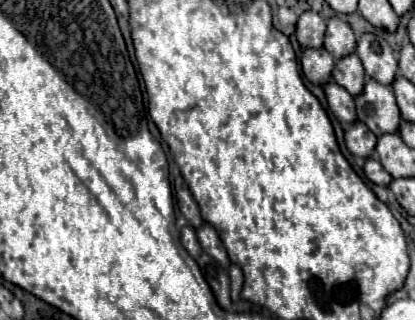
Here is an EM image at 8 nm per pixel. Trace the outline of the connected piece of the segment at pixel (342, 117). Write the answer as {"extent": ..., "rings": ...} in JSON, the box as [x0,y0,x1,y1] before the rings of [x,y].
{"extent":[325,81,357,123],"rings":[[[329,81],[325,87],[325,97],[329,103],[331,113],[341,121],[341,123],[353,123],[357,119],[355,107],[353,107],[353,95],[349,95],[341,85],[335,81]]]}

